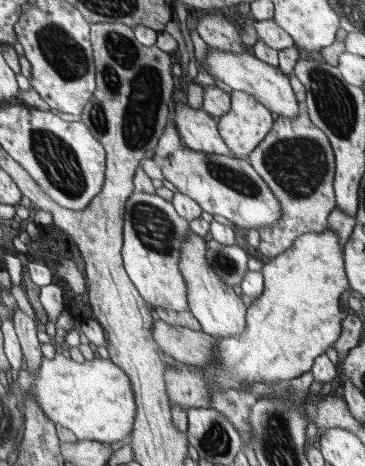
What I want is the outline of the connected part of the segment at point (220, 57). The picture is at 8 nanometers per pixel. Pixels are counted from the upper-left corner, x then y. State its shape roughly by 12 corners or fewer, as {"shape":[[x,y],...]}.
{"shape":[[211,49],[214,79],[253,95],[274,115],[302,105],[289,76],[254,55]]}

